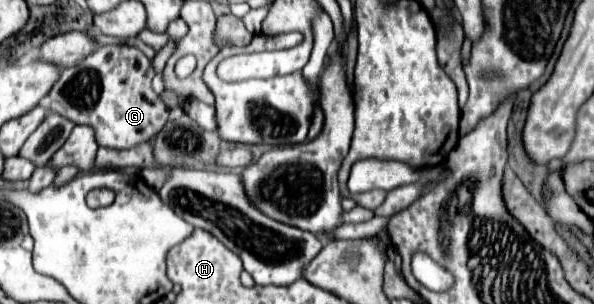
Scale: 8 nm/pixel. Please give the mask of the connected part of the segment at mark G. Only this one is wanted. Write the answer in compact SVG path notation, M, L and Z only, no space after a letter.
M107 44L97 52L91 52L77 66L61 72L49 92L49 110L65 116L73 124L93 128L99 146L127 150L149 140L169 118L167 106L151 88L153 76L151 60L141 50Z

